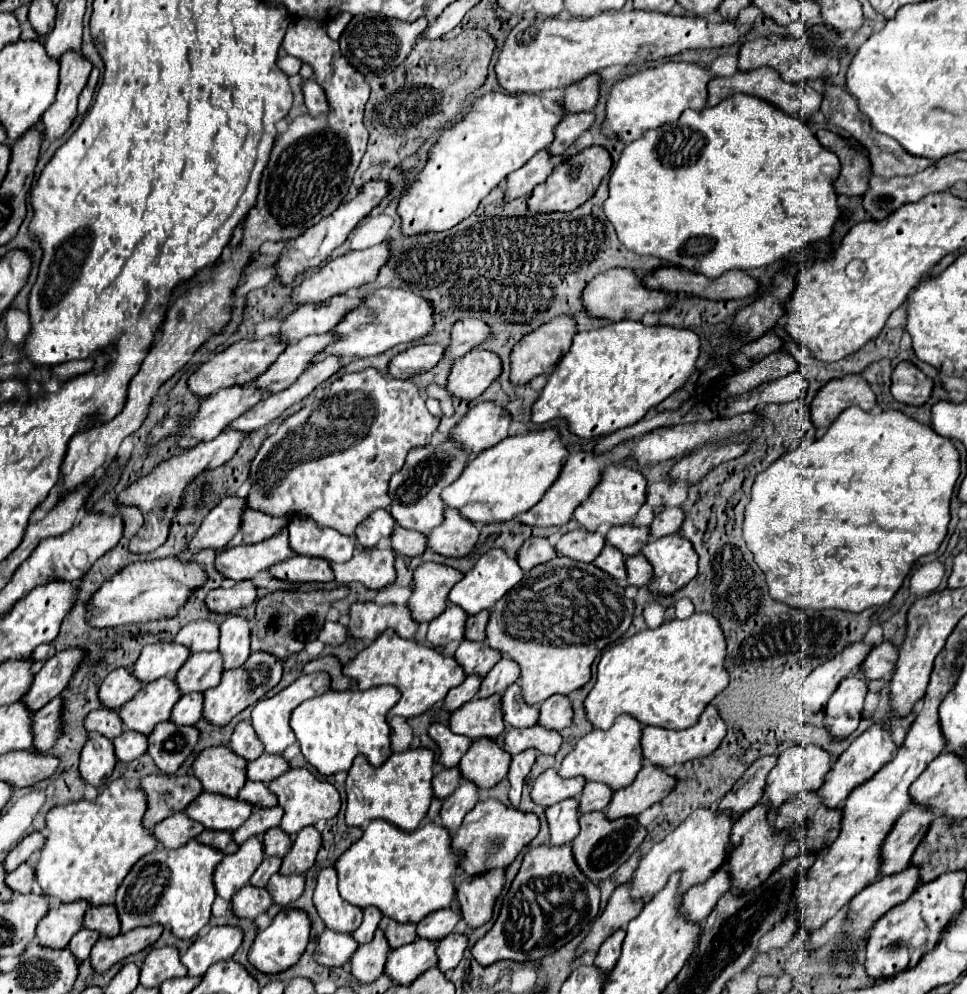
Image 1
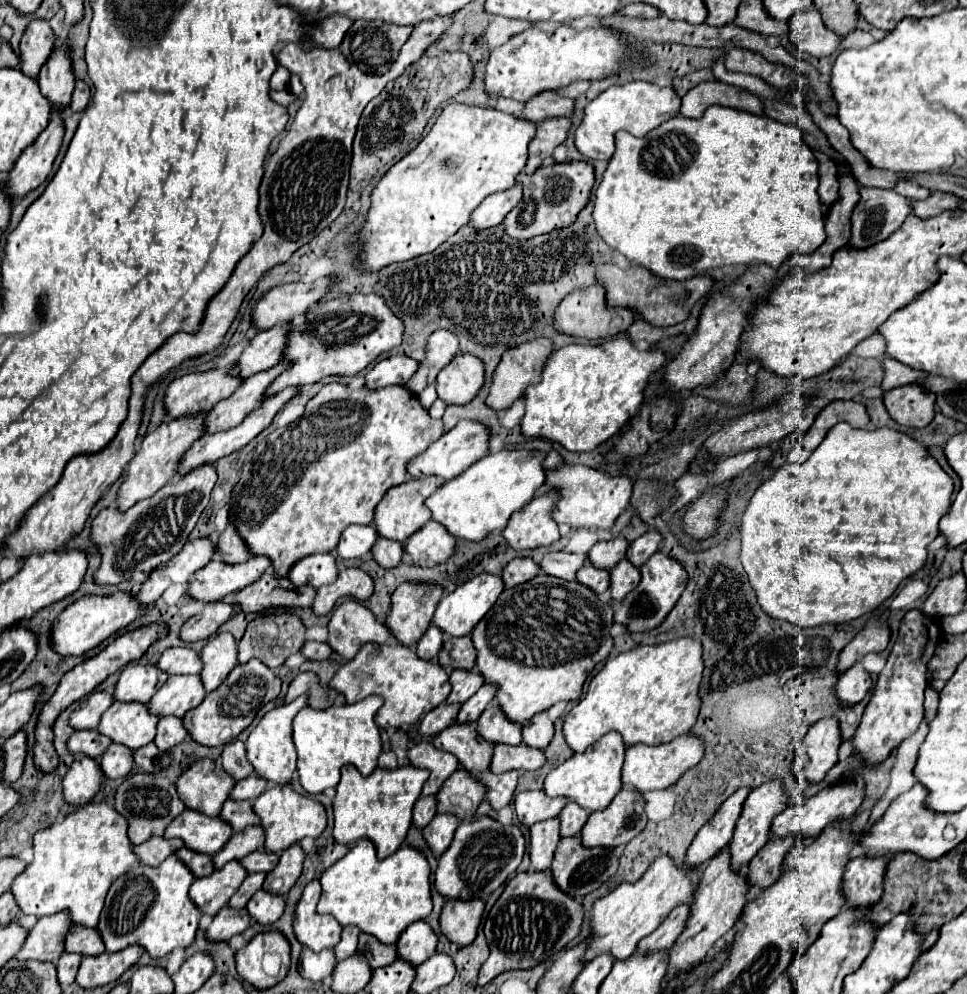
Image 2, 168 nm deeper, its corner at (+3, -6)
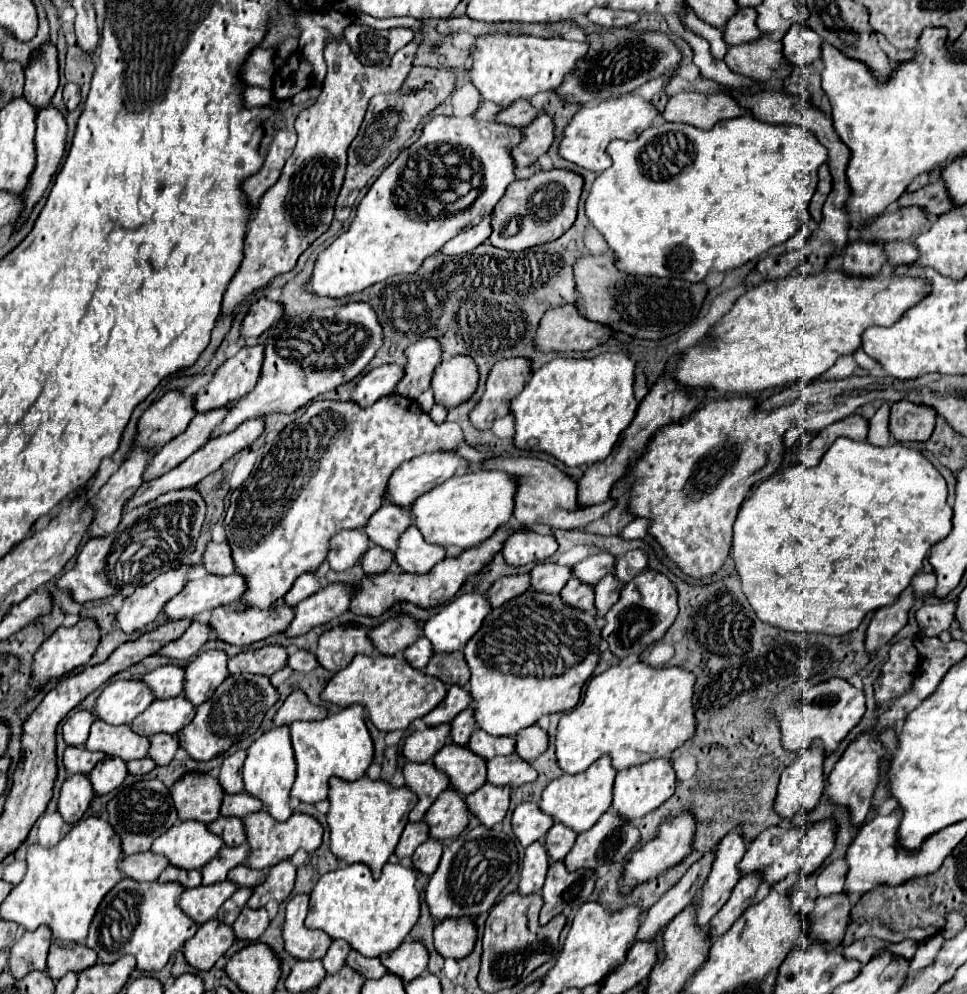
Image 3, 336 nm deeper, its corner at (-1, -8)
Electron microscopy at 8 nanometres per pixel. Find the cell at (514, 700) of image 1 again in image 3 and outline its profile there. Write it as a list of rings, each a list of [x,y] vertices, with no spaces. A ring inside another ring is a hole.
[[[477,728],[471,734],[469,740],[469,748],[473,748],[473,752],[477,752],[479,756],[491,760],[493,756],[507,756],[515,752],[515,738],[511,736],[489,736],[487,732],[481,732],[481,728]]]

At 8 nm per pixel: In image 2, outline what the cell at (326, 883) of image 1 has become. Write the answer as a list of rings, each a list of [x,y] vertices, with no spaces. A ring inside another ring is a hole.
[[[313,880],[303,888],[293,914],[295,938],[305,948],[315,952],[337,946],[343,930],[341,926],[337,926],[337,922],[333,922],[333,918],[329,918],[329,914],[315,912],[317,898],[321,898],[321,884],[319,880]]]

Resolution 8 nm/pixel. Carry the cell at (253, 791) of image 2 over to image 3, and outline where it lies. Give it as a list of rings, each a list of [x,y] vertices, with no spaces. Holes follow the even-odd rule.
[[[249,792],[227,794],[223,798],[223,806],[221,806],[221,814],[237,816],[237,818],[245,818],[247,814],[259,812],[259,810],[263,810],[261,800],[257,800],[255,796],[249,796]]]

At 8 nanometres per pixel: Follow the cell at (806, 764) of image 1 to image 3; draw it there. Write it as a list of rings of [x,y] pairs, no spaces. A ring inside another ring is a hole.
[[[733,828],[725,840],[721,840],[717,848],[717,858],[713,862],[713,870],[701,888],[699,896],[695,902],[699,904],[699,914],[697,914],[697,924],[707,924],[729,900],[731,890],[741,878],[741,872],[737,872],[737,864],[741,862],[741,856],[745,854],[745,836]]]

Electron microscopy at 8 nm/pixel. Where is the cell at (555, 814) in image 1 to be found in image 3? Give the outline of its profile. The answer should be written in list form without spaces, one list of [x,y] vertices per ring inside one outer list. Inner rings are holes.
[[[537,840],[525,848],[519,892],[521,894],[539,892],[543,888],[547,870],[549,870],[549,854],[545,852],[545,842]]]

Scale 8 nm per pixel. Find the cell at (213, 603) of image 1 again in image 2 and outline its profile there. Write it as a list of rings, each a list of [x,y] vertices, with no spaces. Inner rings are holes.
[[[209,602],[205,604],[205,608],[191,616],[183,626],[181,626],[181,632],[179,632],[179,638],[183,642],[195,642],[195,640],[205,640],[209,636],[213,636],[219,626],[223,622],[227,622],[233,614],[233,606],[231,604],[225,604],[225,602]]]

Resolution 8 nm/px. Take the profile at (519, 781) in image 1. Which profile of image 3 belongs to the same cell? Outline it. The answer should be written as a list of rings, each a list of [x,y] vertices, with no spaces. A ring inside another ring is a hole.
[[[483,784],[473,794],[467,794],[465,802],[469,804],[469,810],[473,816],[481,820],[487,828],[493,828],[497,822],[501,822],[509,810],[511,800],[511,788],[493,788],[493,784]]]

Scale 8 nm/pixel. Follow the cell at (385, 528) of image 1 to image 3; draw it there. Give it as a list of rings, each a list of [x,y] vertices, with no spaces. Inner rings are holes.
[[[341,530],[331,540],[329,564],[333,570],[347,570],[369,550],[369,538],[363,530]]]

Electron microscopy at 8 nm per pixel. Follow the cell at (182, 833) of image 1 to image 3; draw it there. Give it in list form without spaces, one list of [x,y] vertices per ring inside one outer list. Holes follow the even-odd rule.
[[[141,852],[137,856],[125,856],[121,860],[121,872],[127,878],[133,880],[157,880],[159,874],[169,866],[169,860],[165,860],[165,856],[157,856],[155,852]]]

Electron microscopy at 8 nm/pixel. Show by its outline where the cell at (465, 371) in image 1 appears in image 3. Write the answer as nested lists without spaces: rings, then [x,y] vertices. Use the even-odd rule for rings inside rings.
[[[455,356],[449,362],[441,362],[431,382],[435,402],[445,408],[455,408],[467,402],[475,394],[477,386],[479,372],[471,356]]]

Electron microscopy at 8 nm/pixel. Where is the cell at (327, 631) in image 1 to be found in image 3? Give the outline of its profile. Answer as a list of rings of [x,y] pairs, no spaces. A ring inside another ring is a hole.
[[[297,650],[297,652],[293,652],[289,656],[289,662],[287,664],[293,670],[297,670],[297,672],[311,672],[311,670],[315,670],[319,666],[315,654],[309,652],[309,650]]]

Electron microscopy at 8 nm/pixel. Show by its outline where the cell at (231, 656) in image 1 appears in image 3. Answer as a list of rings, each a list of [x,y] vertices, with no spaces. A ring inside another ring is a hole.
[[[207,650],[199,654],[187,668],[187,682],[185,682],[185,696],[195,704],[203,704],[213,696],[217,686],[229,676],[227,668],[229,656],[223,650]]]

